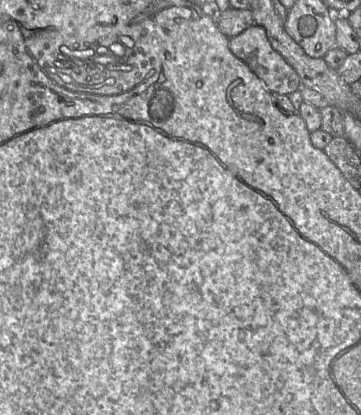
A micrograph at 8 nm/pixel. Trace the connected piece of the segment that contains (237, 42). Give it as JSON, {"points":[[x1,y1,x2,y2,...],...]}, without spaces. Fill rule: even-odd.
{"points":[[254,24,230,38,229,48,265,83,272,94,289,95,302,87,295,70,271,46,264,27]]}

